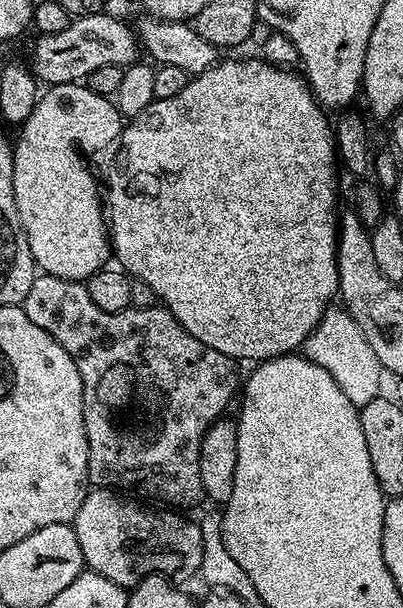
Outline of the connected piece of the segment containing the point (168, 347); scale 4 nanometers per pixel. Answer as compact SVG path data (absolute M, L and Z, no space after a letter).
M44 272L34 277L23 308L43 332L67 348L79 368L89 445L89 482L94 487L116 490L165 508L185 508L181 506L202 501L200 444L209 426L226 413L224 410L232 398L234 401L239 386L234 359L215 352L215 348L207 348L203 340L195 340L195 336L175 320L173 313L160 304L142 310L103 312L91 301L91 296L87 296L85 282L63 280Z

